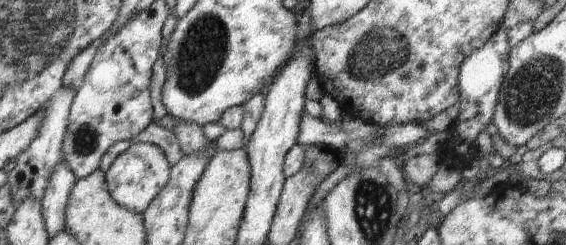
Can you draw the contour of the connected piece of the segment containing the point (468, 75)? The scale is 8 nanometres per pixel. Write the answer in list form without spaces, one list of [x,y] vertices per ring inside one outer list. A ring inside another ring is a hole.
[[[500,28],[488,41],[475,49],[462,63],[459,69],[460,93],[459,114],[452,128],[451,137],[454,140],[466,139],[476,142],[476,137],[485,131],[493,121],[493,113],[498,103],[498,96],[504,76],[508,73],[508,54],[511,45],[508,43],[507,32]]]

